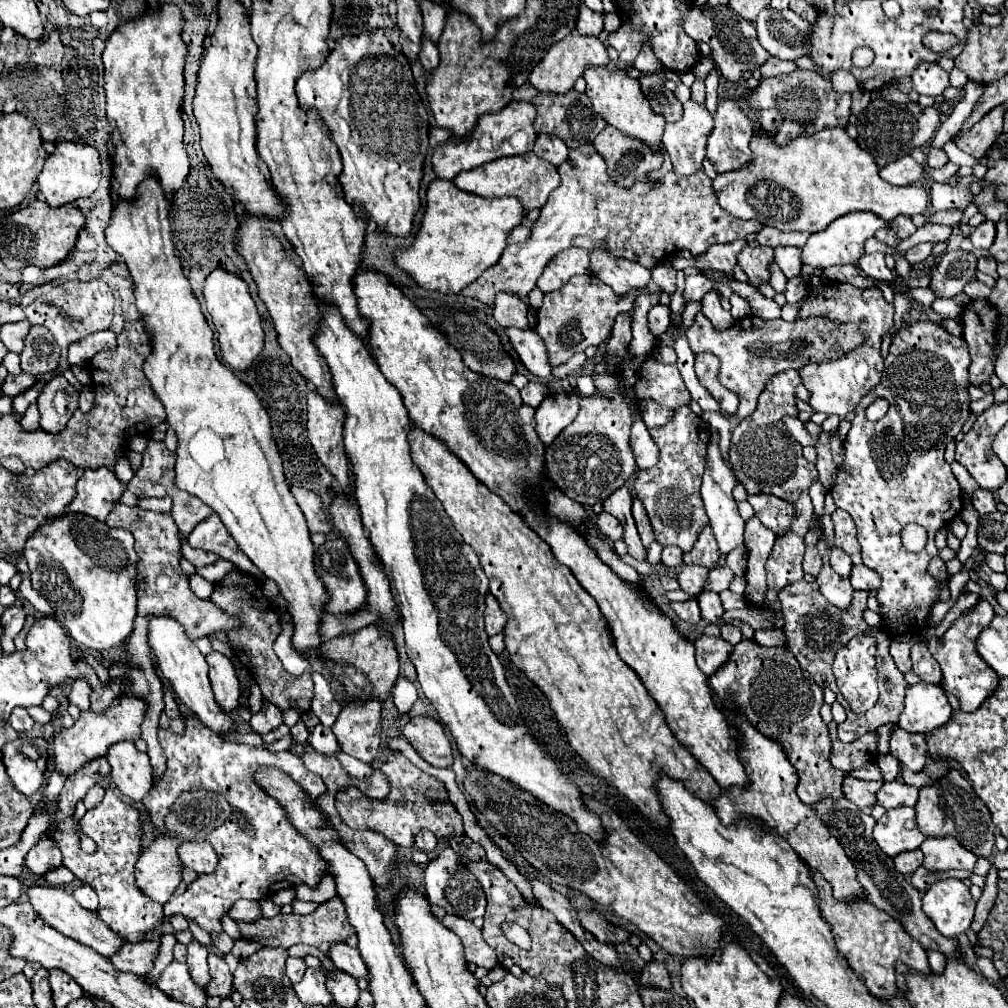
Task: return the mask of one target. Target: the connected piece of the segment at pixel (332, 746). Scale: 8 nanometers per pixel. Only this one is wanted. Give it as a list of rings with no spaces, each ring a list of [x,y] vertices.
[[[316,725],[310,729],[310,745],[322,754],[337,756],[342,749],[336,745],[336,737],[330,727]]]

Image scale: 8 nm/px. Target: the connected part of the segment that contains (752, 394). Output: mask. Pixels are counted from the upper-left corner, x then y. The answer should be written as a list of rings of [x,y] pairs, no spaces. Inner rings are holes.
[[[698,313],[694,325],[686,331],[686,337],[688,337],[690,349],[694,355],[710,351],[720,359],[718,381],[726,389],[738,393],[740,397],[738,417],[740,419],[754,413],[758,397],[764,391],[764,385],[772,375],[782,373],[786,369],[798,371],[800,367],[808,363],[832,361],[860,347],[860,343],[864,343],[864,335],[860,333],[858,325],[852,325],[852,323],[840,325],[836,321],[824,321],[824,317],[806,317],[794,323],[786,323],[782,319],[764,321],[754,315],[748,315],[736,321],[732,327],[728,327],[724,333],[720,333],[712,327],[712,323],[702,313]]]

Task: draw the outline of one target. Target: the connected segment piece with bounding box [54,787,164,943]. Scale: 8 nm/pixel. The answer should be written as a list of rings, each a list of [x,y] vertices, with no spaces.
[[[108,787],[102,803],[96,805],[94,809],[86,811],[80,825],[82,825],[82,831],[90,839],[94,839],[96,853],[88,855],[80,849],[80,837],[76,831],[76,823],[70,817],[64,823],[60,823],[58,831],[54,833],[56,845],[62,851],[64,867],[70,869],[82,883],[88,883],[90,887],[96,889],[96,893],[100,897],[98,915],[110,929],[120,933],[120,937],[124,937],[128,943],[142,943],[144,935],[154,931],[162,923],[164,913],[162,913],[162,907],[156,905],[156,901],[150,901],[136,887],[136,881],[134,881],[134,865],[142,851],[138,811],[132,809],[130,805],[126,805],[116,795],[114,787]]]

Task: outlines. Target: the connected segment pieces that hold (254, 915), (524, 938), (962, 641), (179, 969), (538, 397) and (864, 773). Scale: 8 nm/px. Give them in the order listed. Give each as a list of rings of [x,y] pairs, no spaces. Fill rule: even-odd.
[[[239,899],[236,903],[232,906],[228,915],[234,921],[254,921],[254,919],[258,919],[260,917],[260,903],[254,900],[247,900],[247,899]]]
[[[504,923],[504,925],[502,925],[502,931],[506,933],[506,937],[508,937],[514,945],[518,945],[518,947],[522,947],[522,949],[530,949],[530,937],[526,935],[526,931],[524,931],[520,925],[516,925],[516,923]]]
[[[982,599],[970,615],[962,615],[960,619],[954,621],[954,625],[946,631],[942,643],[938,643],[936,639],[928,641],[928,649],[934,655],[934,659],[940,663],[940,669],[942,669],[940,687],[946,689],[948,693],[956,695],[960,701],[960,709],[966,713],[976,711],[982,705],[982,701],[986,697],[990,697],[998,687],[996,673],[992,673],[992,669],[986,665],[986,661],[978,657],[976,647],[974,647],[976,635],[992,621],[992,617],[994,617],[994,611],[992,611],[990,603],[986,599]]]
[[[172,961],[156,981],[156,987],[168,993],[168,997],[190,1003],[190,1005],[206,1005],[206,993],[192,981],[188,965]]]
[[[530,381],[520,393],[522,393],[524,403],[536,409],[536,407],[544,401],[544,397],[548,395],[548,387],[546,387],[546,383],[542,383],[542,381]]]
[[[868,763],[868,765],[864,765],[862,769],[852,771],[850,775],[856,777],[856,779],[870,779],[870,781],[880,781],[880,779],[882,779],[882,775],[880,775],[880,767],[878,767],[876,763]]]

